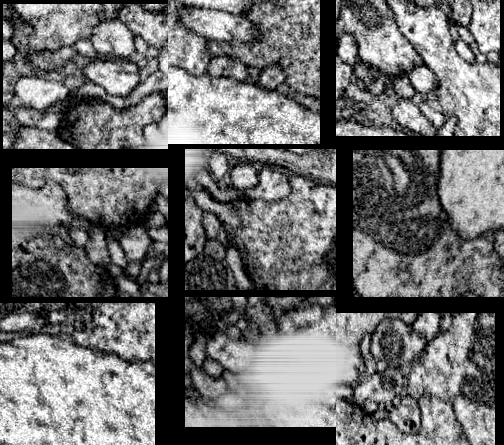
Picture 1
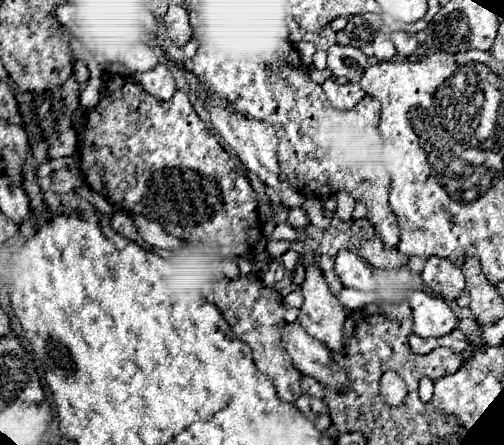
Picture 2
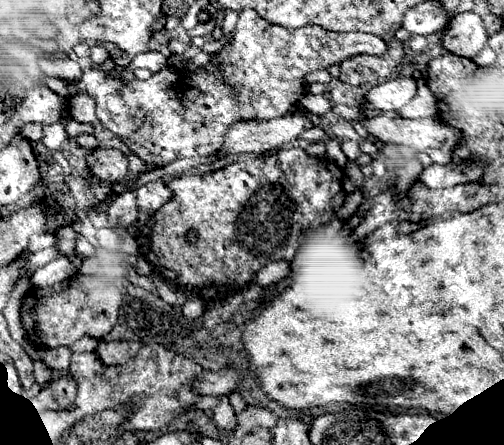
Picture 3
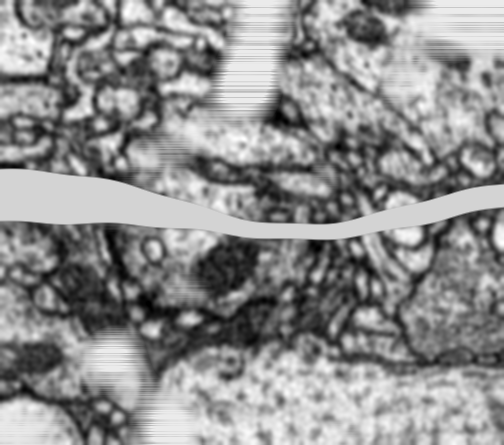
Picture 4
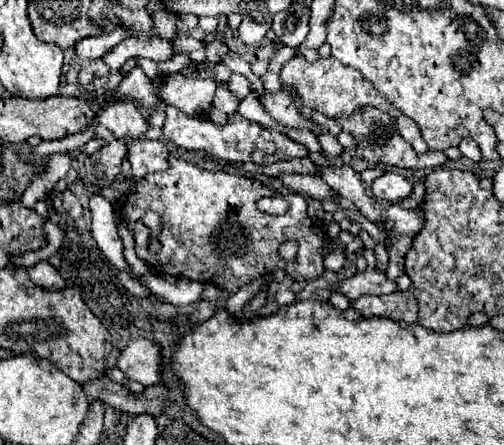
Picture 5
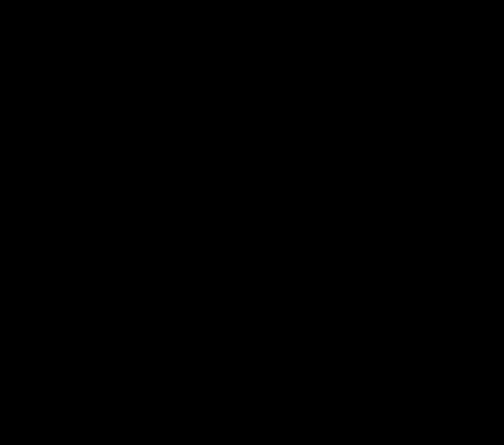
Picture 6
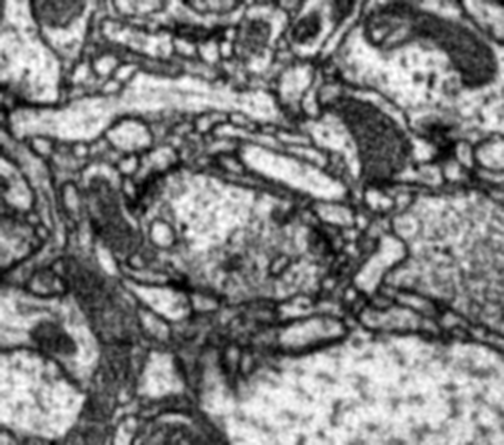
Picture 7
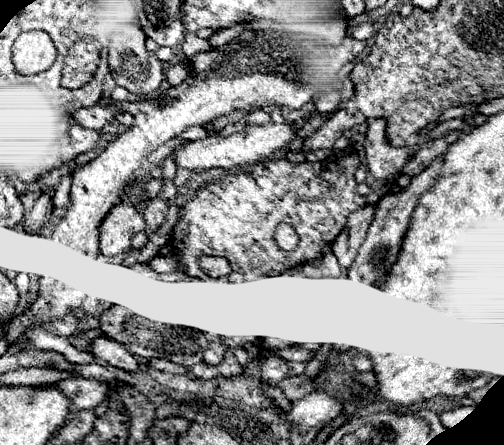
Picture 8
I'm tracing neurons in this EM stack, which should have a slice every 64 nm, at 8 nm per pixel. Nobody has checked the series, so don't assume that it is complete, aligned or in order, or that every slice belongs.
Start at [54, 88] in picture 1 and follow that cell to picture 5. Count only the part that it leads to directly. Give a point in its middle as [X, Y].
[392, 187]

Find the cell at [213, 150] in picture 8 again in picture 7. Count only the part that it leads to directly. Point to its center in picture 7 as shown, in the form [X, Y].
[302, 178]

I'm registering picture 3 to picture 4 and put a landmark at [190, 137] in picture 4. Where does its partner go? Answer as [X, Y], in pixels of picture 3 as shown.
[179, 152]

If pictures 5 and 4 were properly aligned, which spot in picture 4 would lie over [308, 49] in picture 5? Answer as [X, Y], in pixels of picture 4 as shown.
[300, 50]

